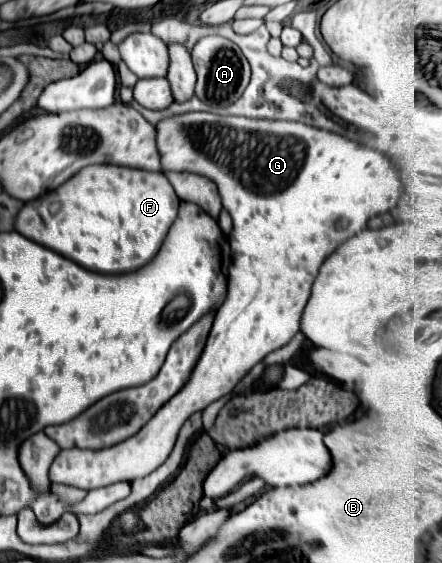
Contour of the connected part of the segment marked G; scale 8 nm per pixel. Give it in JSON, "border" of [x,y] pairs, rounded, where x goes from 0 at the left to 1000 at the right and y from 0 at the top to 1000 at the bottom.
{"border":[[[421,201],[421,204],[398,204],[398,208],[385,208],[385,211],[371,211],[357,218],[357,268],[362,268],[362,282],[367,282],[367,304],[425,304],[425,307],[443,307],[443,311],[457,311],[457,314],[471,314],[475,321],[489,325],[493,332],[493,346],[502,353],[502,368],[520,378],[525,385],[525,396],[529,396],[529,407],[520,414],[520,439],[525,439],[525,471],[520,471],[520,485],[516,485],[516,528],[511,535],[498,542],[498,549],[489,552],[489,563],[484,563],[484,574],[480,574],[480,584],[475,584],[475,595],[471,595],[471,606],[466,606],[466,616],[457,623],[457,634],[430,670],[430,677],[416,684],[416,691],[407,698],[398,698],[303,776],[258,790],[258,794],[244,794],[244,798],[226,798],[226,801],[199,801],[199,798],[149,798],[149,801],[136,801],[113,829],[113,854],[127,854],[127,858],[145,858],[145,861],[167,861],[176,869],[190,869],[190,872],[204,872],[204,869],[222,869],[222,865],[240,865],[240,861],[253,861],[253,858],[267,858],[267,854],[290,854],[299,858],[303,851],[317,851],[317,847],[330,847],[339,844],[344,837],[353,837],[385,808],[394,787],[398,787],[398,773],[407,766],[407,758],[416,755],[416,748],[443,734],[443,730],[457,730],[462,723],[471,723],[480,712],[493,712],[498,705],[516,702],[534,684],[538,677],[584,645],[593,641],[611,623],[624,623],[633,620],[638,613],[647,613],[670,591],[674,591],[674,567],[679,567],[679,556],[683,556],[683,545],[692,542],[692,531],[701,528],[701,510],[710,503],[710,492],[719,485],[719,474],[733,467],[738,453],[747,453],[778,425],[792,425],[796,417],[814,414],[828,407],[828,396],[837,385],[846,382],[860,382],[860,378],[873,378],[878,371],[887,371],[905,346],[910,346],[910,321],[905,321],[905,311],[900,304],[891,300],[887,286],[864,275],[860,268],[851,265],[833,265],[805,250],[792,250],[774,240],[760,240],[751,233],[733,233],[733,229],[719,229],[719,226],[701,226],[692,218],[679,218],[679,215],[629,215],[629,211],[561,211],[561,208],[502,208],[502,204],[484,204],[484,201]]]}

